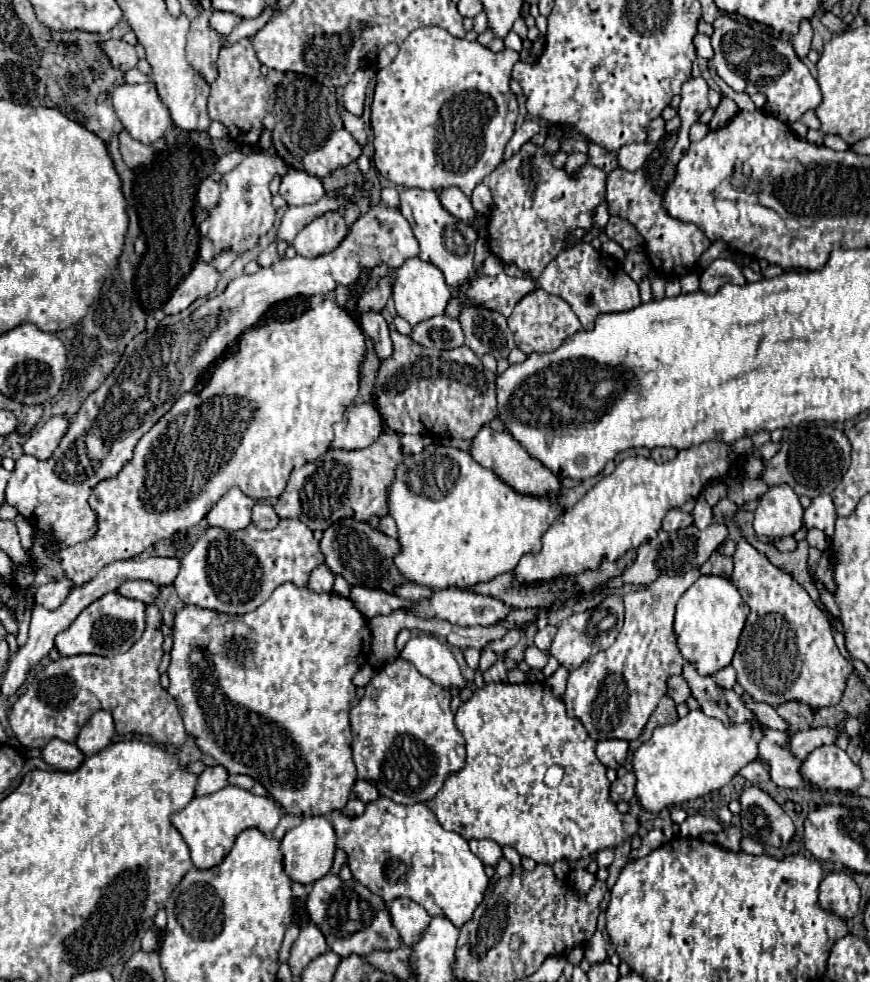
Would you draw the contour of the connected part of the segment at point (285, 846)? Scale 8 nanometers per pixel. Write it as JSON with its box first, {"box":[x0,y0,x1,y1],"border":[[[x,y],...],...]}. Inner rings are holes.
{"box":[280,816,336,886],"border":[[[324,816],[304,818],[296,828],[288,830],[286,836],[282,838],[280,852],[282,852],[284,872],[290,876],[292,882],[300,882],[300,884],[308,886],[330,872],[332,860],[334,860],[334,850],[336,850],[336,834],[334,834],[332,822]]]}

